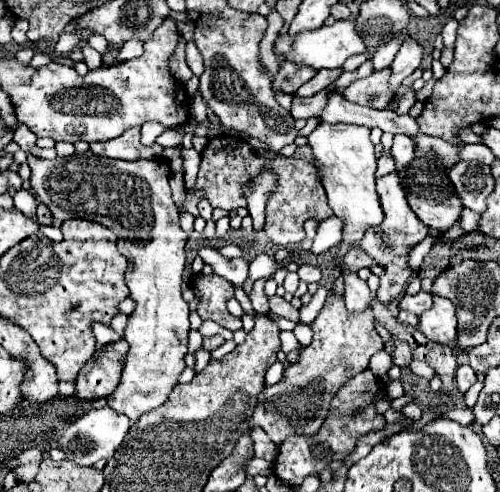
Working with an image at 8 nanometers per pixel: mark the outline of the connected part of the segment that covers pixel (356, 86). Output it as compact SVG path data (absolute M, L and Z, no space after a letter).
M390 69L372 73L370 77L354 81L344 91L344 99L350 103L374 107L374 109L386 109L394 97L394 93L386 93L386 81L388 81Z

